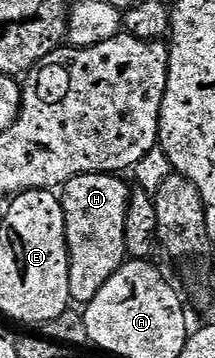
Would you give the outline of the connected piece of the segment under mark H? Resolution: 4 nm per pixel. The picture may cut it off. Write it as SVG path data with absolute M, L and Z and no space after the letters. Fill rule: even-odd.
M116 173L80 174L60 191L69 246L70 296L74 303L87 304L99 296L99 288L125 265L124 224L127 220L131 186Z

